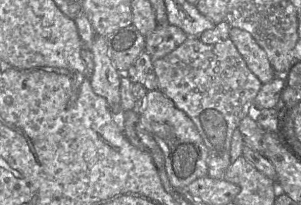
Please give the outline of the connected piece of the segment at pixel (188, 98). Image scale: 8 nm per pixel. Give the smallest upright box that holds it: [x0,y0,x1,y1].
[153,37,262,179]

